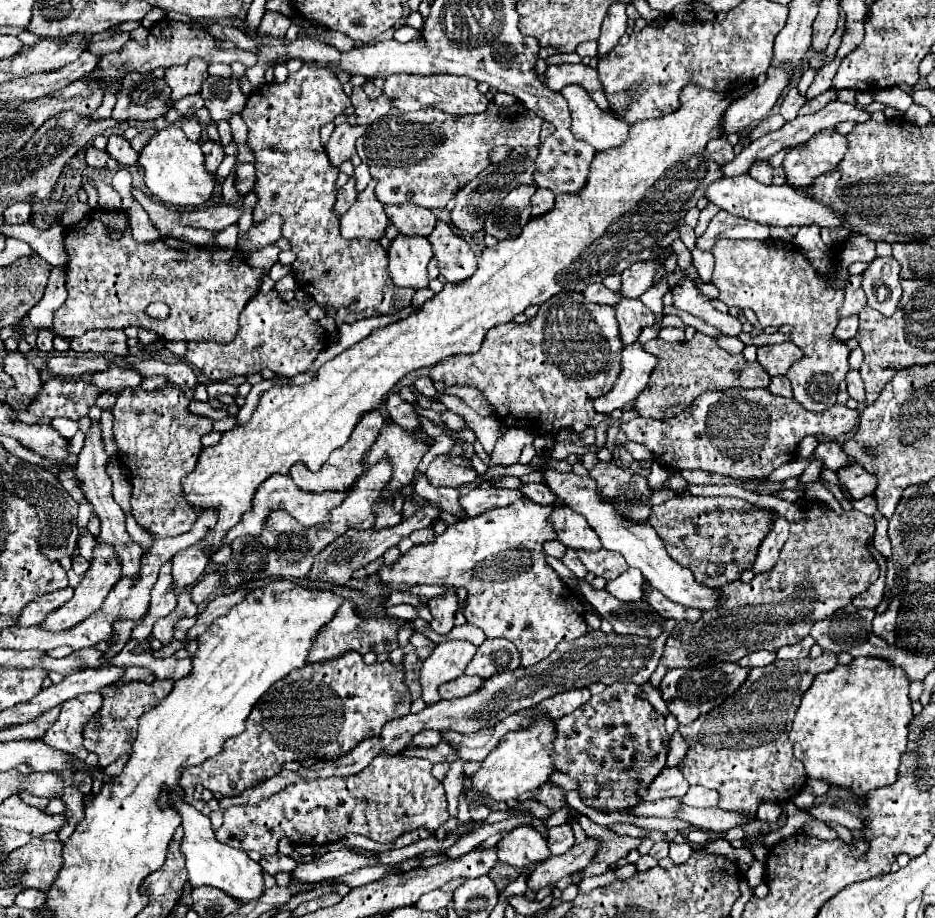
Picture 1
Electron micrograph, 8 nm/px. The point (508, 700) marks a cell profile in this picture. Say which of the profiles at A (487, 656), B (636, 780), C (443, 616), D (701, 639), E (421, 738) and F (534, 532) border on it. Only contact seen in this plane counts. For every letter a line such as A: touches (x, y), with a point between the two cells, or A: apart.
A: touches (502, 672)
B: touches (625, 681)
C: apart
D: touches (662, 651)
E: touches (423, 730)
F: touches (554, 650)

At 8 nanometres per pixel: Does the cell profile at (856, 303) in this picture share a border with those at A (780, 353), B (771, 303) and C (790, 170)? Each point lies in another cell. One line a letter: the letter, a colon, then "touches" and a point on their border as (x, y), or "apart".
A: apart
B: touches (841, 304)
C: apart

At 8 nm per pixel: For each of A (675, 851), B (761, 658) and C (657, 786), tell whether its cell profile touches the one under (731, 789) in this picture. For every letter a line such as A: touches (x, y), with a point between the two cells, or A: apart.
A: apart
B: touches (765, 665)
C: touches (683, 776)

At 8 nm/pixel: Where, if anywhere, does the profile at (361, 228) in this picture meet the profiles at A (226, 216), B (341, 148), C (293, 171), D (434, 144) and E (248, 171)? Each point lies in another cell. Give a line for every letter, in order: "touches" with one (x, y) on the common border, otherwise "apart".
A: apart
B: apart
C: touches (352, 239)
D: touches (376, 196)
E: apart

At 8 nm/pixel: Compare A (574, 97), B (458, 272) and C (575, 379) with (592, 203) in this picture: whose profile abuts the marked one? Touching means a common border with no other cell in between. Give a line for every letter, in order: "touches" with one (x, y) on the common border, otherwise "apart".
A: touches (616, 145)
B: touches (466, 279)
C: touches (478, 349)

